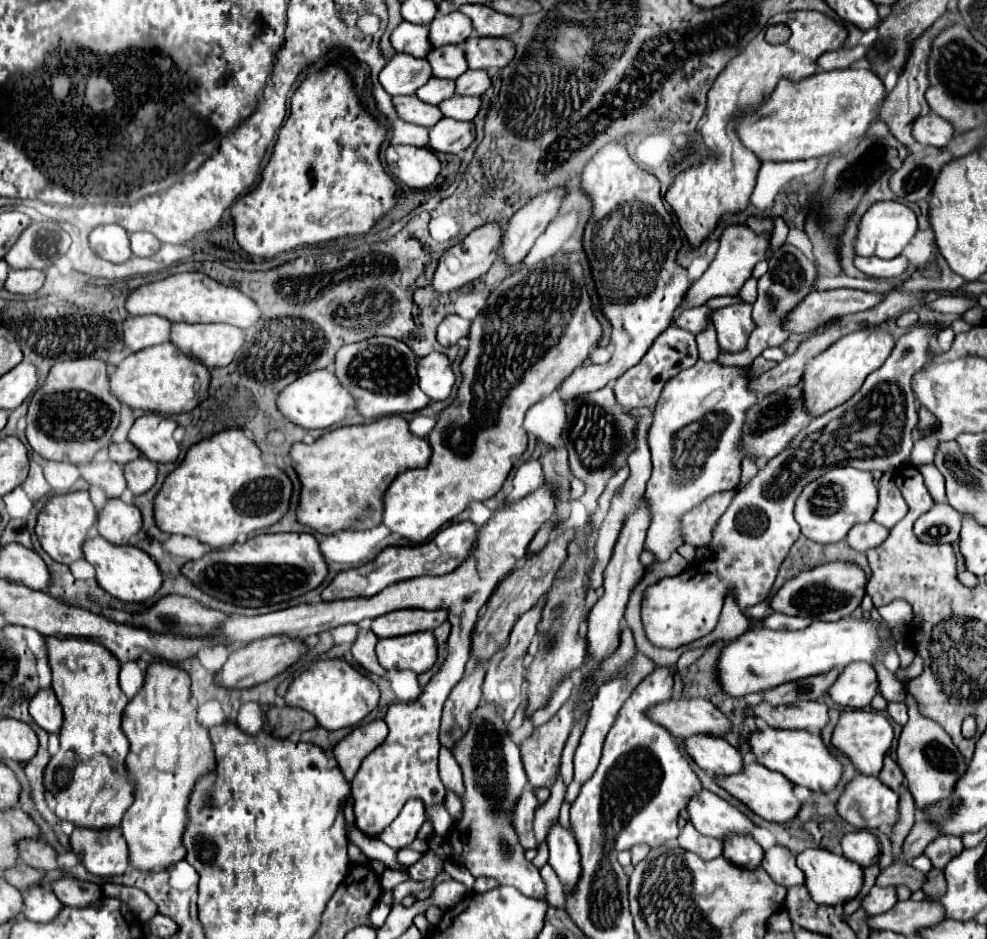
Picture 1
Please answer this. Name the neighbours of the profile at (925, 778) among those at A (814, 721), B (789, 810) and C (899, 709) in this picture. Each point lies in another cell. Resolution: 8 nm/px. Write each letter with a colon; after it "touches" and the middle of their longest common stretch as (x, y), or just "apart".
A: apart
B: apart
C: touches (907, 713)

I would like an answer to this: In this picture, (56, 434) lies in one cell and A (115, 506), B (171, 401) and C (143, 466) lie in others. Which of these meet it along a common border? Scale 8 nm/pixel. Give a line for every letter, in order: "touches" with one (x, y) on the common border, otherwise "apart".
A: apart
B: touches (112, 392)
C: apart

